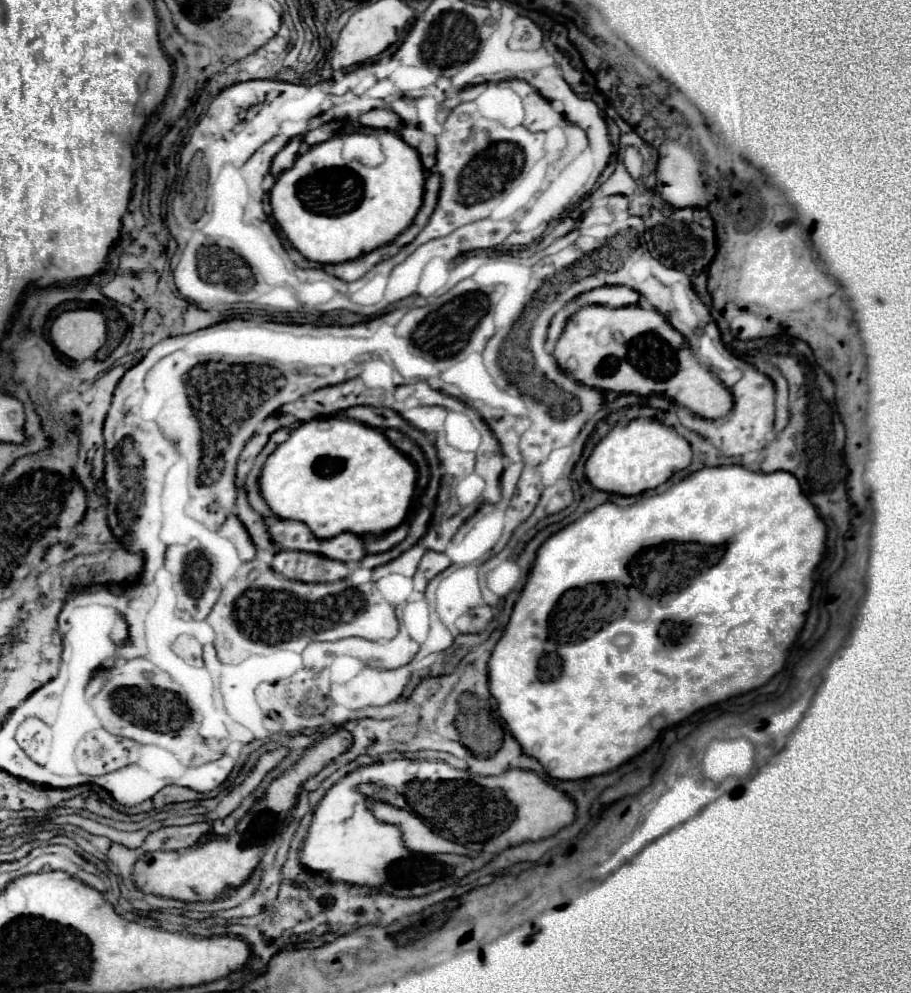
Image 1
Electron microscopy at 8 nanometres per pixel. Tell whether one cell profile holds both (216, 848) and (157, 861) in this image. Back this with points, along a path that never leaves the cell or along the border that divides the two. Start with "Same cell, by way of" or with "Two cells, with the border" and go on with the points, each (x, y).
Same cell, by way of (187, 860)

